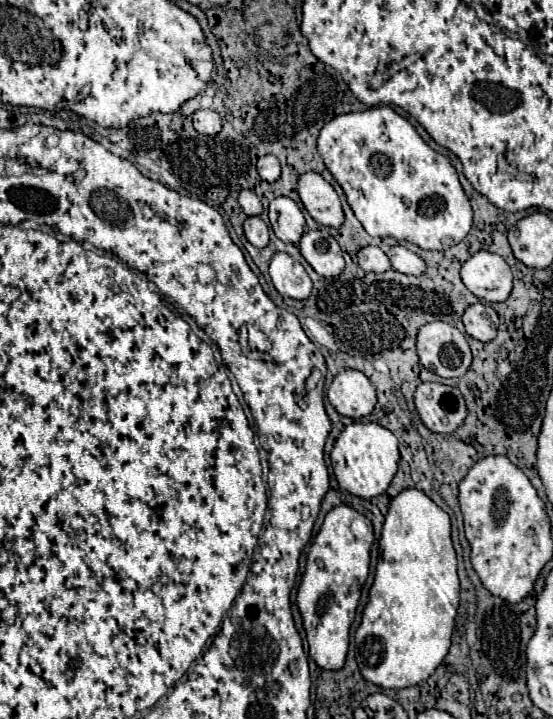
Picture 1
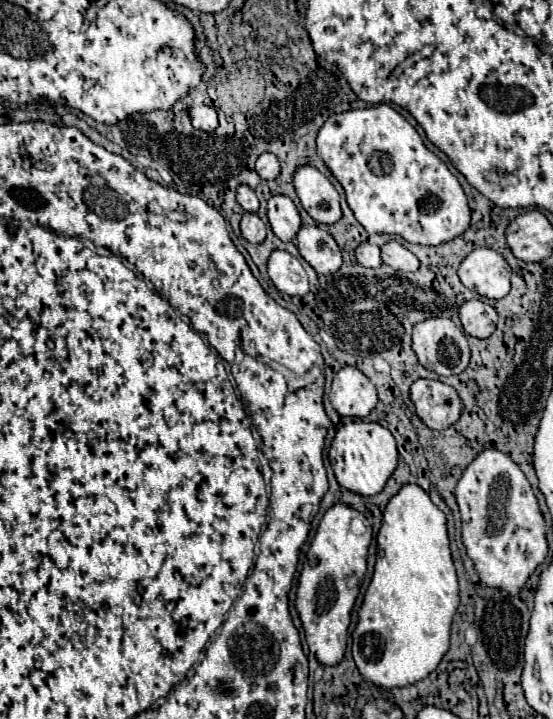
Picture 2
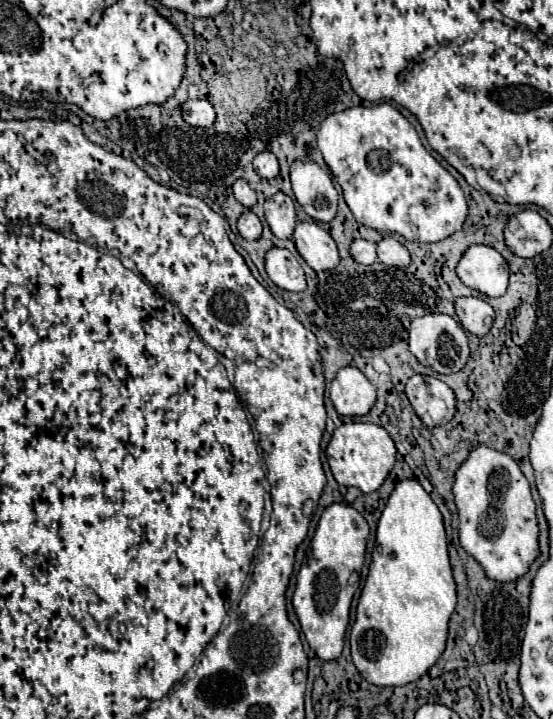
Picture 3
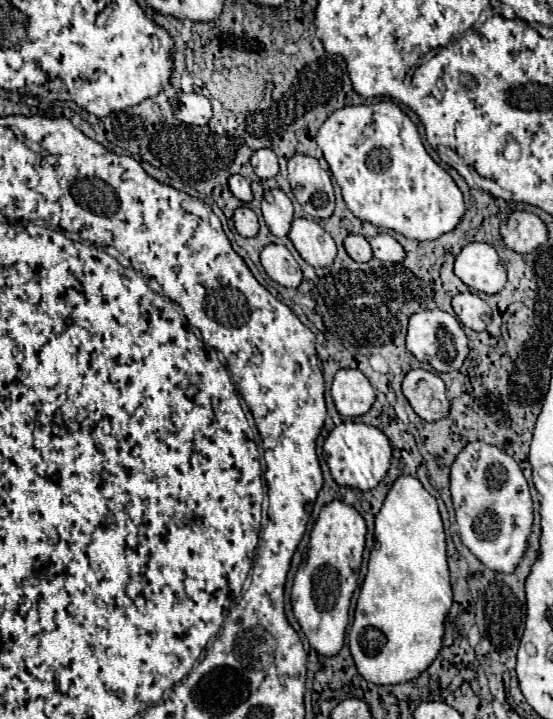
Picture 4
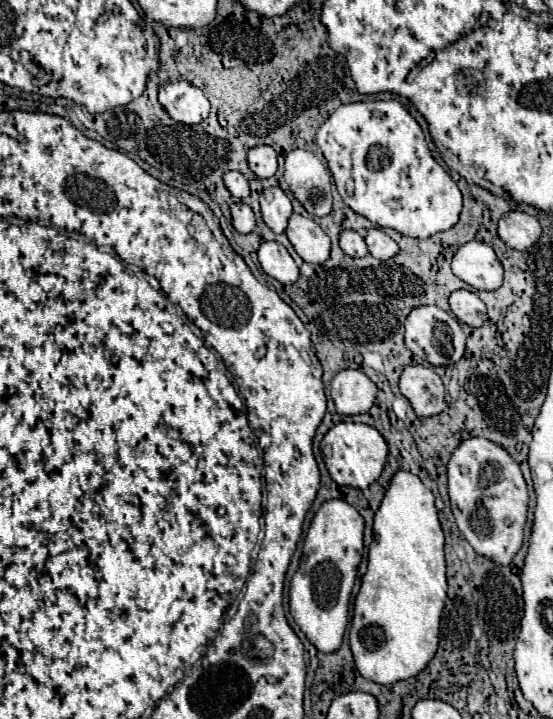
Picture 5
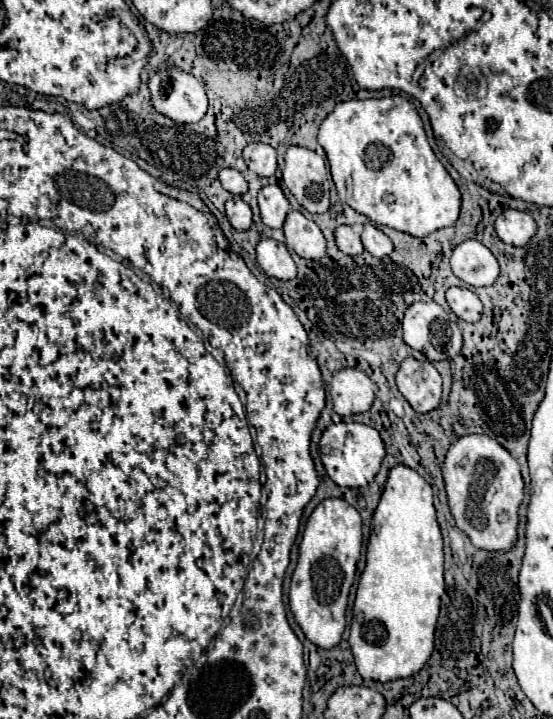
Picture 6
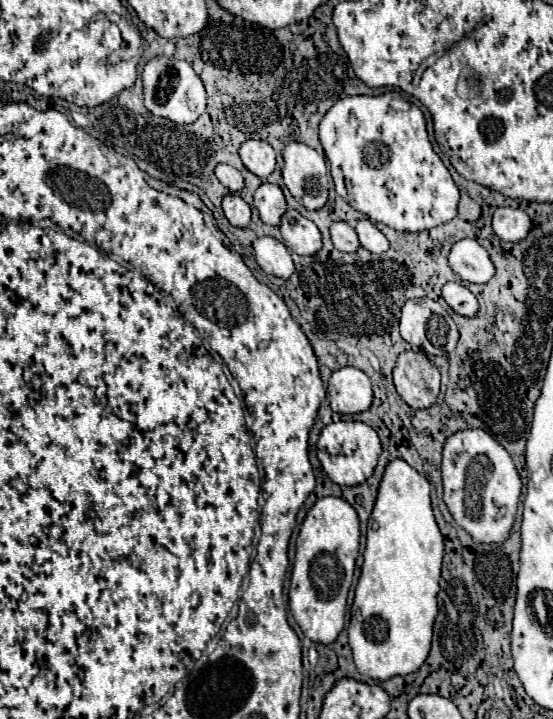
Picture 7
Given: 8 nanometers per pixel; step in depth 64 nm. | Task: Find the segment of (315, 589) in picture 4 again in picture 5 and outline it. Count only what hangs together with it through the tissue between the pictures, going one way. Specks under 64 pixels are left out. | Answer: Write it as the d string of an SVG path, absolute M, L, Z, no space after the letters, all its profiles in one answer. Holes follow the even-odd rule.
M328 500L316 512L306 540L304 566L292 576L290 614L320 652L336 652L348 624L348 604L364 552L364 518L346 500Z

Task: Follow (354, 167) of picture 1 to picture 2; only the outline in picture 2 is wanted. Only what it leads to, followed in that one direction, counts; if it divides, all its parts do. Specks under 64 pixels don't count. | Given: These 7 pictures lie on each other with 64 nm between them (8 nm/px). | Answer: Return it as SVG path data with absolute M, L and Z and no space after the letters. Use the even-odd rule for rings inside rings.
M378 104L364 110L350 110L330 116L318 132L316 146L318 156L326 162L332 176L342 184L348 206L368 234L394 234L412 244L440 246L458 238L470 226L468 198L458 178L434 152L424 146L414 126L392 106Z

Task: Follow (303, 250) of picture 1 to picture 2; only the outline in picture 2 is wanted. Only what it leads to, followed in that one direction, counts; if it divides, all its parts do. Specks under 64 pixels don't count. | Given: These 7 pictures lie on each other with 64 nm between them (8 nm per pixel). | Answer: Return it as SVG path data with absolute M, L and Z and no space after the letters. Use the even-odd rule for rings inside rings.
M302 226L296 236L296 248L318 274L334 274L342 266L342 252L336 240L318 226Z

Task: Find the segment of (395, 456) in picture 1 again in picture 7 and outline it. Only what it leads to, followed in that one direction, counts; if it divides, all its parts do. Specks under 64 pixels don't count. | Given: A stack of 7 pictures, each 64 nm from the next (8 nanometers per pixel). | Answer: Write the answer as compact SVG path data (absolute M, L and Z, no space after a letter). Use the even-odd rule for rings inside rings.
M340 420L324 426L324 430L320 432L320 440L316 444L316 454L332 482L336 482L338 486L358 486L372 476L376 462L382 454L382 446L378 432L368 424Z

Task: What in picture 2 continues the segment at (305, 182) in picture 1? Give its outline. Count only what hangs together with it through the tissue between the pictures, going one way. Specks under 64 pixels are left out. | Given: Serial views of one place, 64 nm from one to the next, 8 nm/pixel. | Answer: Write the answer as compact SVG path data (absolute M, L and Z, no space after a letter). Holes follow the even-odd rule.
M312 166L300 168L294 174L294 188L304 210L318 224L336 224L342 218L340 196L320 170Z

